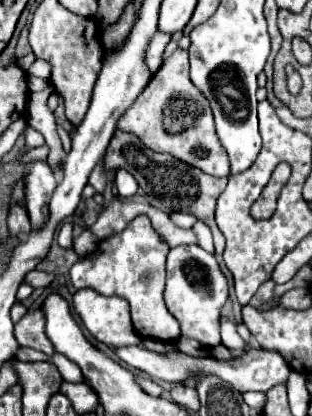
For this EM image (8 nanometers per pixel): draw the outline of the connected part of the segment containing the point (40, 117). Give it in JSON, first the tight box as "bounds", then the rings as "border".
{"bounds":[25,84,65,172],"border":[[[47,84],[45,90],[31,94],[31,96],[29,96],[29,102],[27,102],[25,118],[27,118],[27,122],[29,122],[33,128],[37,128],[37,130],[43,134],[47,146],[51,148],[47,162],[49,162],[49,166],[57,172],[57,164],[61,162],[61,158],[65,158],[65,150],[63,150],[61,140],[59,140],[59,134],[57,134],[55,116],[53,116],[53,112],[51,112],[49,106],[47,106],[47,100],[49,100],[49,96],[51,96],[53,92],[55,92],[55,90],[51,90],[51,84]]]}

